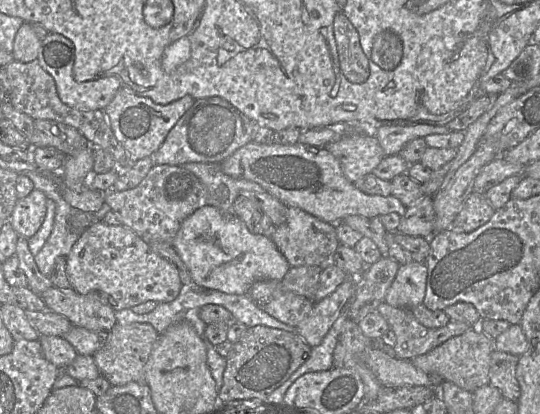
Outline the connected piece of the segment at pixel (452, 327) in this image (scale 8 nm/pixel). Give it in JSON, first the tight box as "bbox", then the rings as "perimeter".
{"bbox":[375,301,473,361],"perimeter":[[[384,301],[377,303],[375,310],[396,335],[393,349],[396,357],[403,360],[411,361],[473,328],[470,324],[452,320],[441,328],[427,328],[417,321],[411,309],[393,307]]]}

